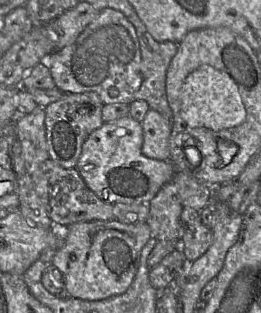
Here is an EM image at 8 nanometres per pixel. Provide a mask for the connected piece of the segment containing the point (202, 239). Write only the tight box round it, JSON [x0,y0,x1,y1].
[180,208,212,262]

